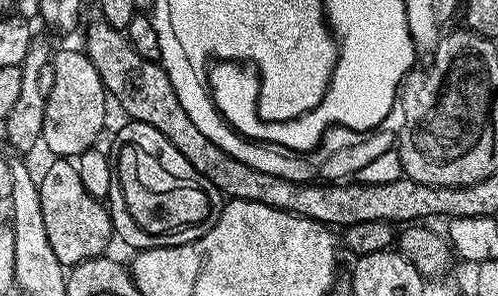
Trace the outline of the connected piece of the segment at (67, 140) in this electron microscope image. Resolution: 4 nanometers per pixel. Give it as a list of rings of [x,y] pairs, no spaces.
[[[64,49],[55,54],[50,66],[50,84],[46,89],[46,115],[43,117],[41,144],[56,159],[75,159],[93,148],[104,129],[106,90],[87,52]]]

